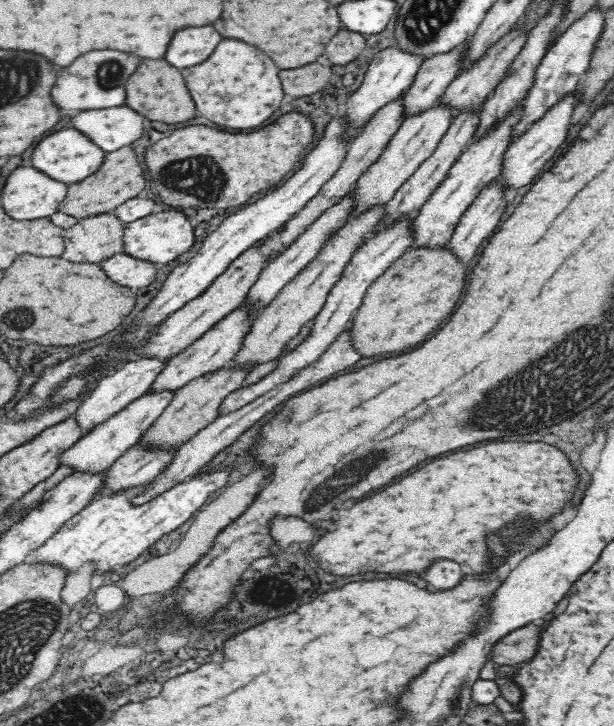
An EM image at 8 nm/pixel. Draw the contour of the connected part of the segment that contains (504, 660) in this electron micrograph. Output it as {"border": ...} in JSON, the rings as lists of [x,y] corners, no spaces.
{"border":[[[526,625],[499,638],[487,658],[497,666],[515,665],[531,659],[539,641],[539,627]]]}

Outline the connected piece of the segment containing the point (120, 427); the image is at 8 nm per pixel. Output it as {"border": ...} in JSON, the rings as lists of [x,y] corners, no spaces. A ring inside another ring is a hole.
{"border":[[[148,391],[142,397],[126,405],[120,412],[112,414],[106,418],[104,423],[100,423],[83,435],[78,442],[75,442],[65,454],[60,464],[71,464],[78,471],[103,471],[110,468],[112,463],[132,445],[136,445],[138,438],[146,433],[146,430],[156,422],[156,420],[172,403],[177,391]]]}

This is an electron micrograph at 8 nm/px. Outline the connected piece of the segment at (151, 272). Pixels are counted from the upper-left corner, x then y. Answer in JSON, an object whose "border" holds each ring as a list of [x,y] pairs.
{"border":[[[116,254],[108,260],[103,260],[102,268],[110,280],[120,286],[126,286],[134,292],[156,282],[154,264],[145,260],[132,258],[128,254]]]}

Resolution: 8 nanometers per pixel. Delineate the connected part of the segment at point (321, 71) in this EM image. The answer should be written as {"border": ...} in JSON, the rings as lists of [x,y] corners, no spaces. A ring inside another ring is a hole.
{"border":[[[318,62],[308,64],[304,68],[280,70],[284,92],[290,98],[302,98],[302,96],[310,96],[310,94],[324,90],[330,76],[332,76],[332,70],[324,64],[318,64]]]}

